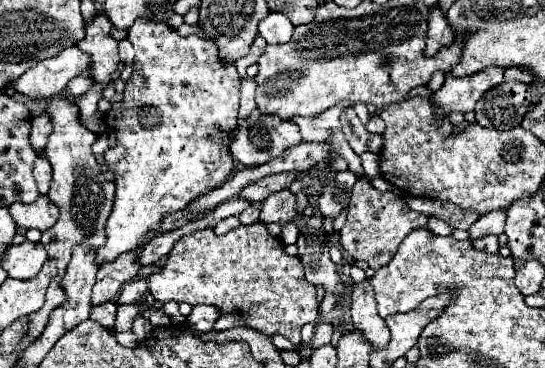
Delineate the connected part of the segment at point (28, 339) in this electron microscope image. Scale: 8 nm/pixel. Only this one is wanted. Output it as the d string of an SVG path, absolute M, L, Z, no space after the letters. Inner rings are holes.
M55 96L49 100L47 112L51 114L51 120L53 120L53 134L49 136L47 146L45 146L45 158L53 166L53 182L51 182L51 190L47 196L61 210L61 216L49 230L43 232L41 244L45 246L49 258L57 262L59 274L51 280L51 284L47 288L45 304L29 316L29 334L19 342L17 348L27 348L31 342L35 342L41 336L43 328L47 326L49 312L65 302L65 292L59 286L59 282L71 260L73 246L83 244L83 246L99 248L105 242L105 232L103 232L105 220L111 214L113 198L115 198L115 184L103 178L101 166L97 164L97 160L91 152L91 144L97 140L97 136L81 126L77 106L73 102L69 102L65 96Z

